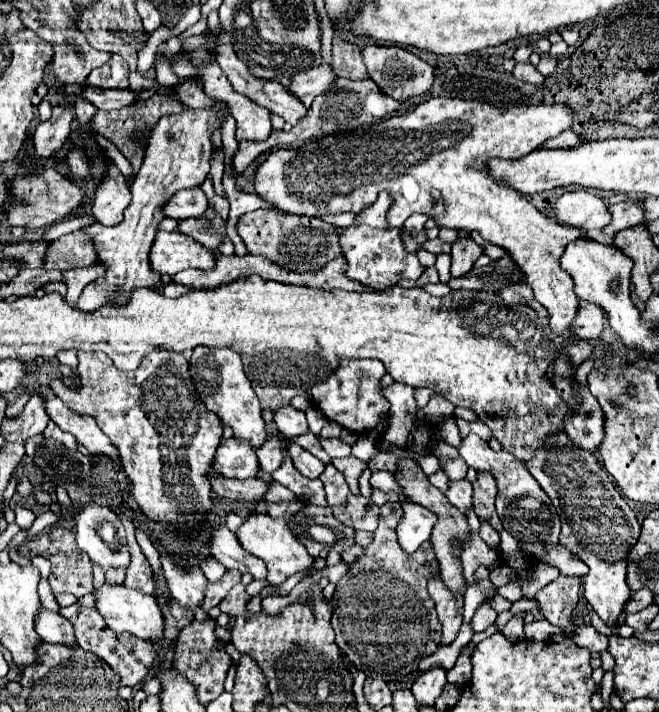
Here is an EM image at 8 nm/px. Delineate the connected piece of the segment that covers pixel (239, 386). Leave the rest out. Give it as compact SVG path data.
M199 346L193 350L193 356L189 360L189 374L193 378L193 384L199 392L199 398L203 400L203 404L219 416L223 426L229 426L233 430L235 438L249 440L253 450L257 452L263 446L263 442L267 440L267 432L265 432L265 420L261 416L259 398L243 372L241 356L237 352L233 352L231 348L211 350L211 348Z

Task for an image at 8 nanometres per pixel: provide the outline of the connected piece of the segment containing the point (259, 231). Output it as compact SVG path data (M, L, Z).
M261 208L261 210L247 212L237 222L237 232L243 238L251 254L265 256L271 262L291 272L311 272L311 270L317 272L327 262L343 258L337 230L339 228L335 224L329 224L321 218L287 214L287 212L279 212L273 208Z

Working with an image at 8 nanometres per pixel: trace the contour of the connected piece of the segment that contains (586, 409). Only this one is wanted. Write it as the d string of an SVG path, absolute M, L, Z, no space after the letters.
M581 386L581 396L583 396L583 408L579 412L569 410L565 420L565 432L577 448L593 456L599 456L599 446L605 436L603 410L595 400L595 396L585 386Z

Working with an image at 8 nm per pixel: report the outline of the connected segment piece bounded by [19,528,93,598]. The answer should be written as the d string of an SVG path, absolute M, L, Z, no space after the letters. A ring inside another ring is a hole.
M51 528L47 532L43 532L43 536L39 534L31 542L27 542L25 546L19 546L19 554L27 556L27 558L31 558L31 554L35 554L35 556L43 556L51 562L49 584L51 584L53 594L69 592L69 594L81 598L81 596L93 592L93 566L87 560L87 556L83 556L83 552L79 550L73 530L69 530L69 528Z

